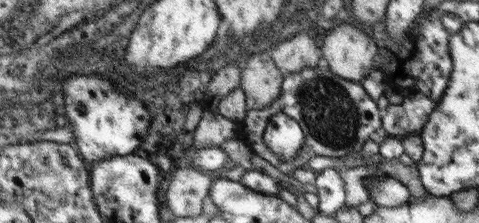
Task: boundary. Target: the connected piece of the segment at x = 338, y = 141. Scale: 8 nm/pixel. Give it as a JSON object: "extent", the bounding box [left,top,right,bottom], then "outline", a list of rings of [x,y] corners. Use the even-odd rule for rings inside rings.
{"extent":[238,62,388,174],"outline":[[[322,62],[314,68],[300,68],[298,72],[283,76],[280,96],[262,110],[248,109],[239,123],[238,140],[249,147],[252,154],[262,157],[282,174],[291,174],[294,170],[302,168],[315,156],[335,159],[357,152],[361,150],[366,139],[373,139],[379,145],[388,135],[383,128],[380,128],[378,108],[368,98],[364,87],[333,74]],[[278,113],[295,120],[304,135],[302,146],[291,159],[287,160],[288,162],[280,162],[281,160],[263,141],[263,132],[268,119]]]}

